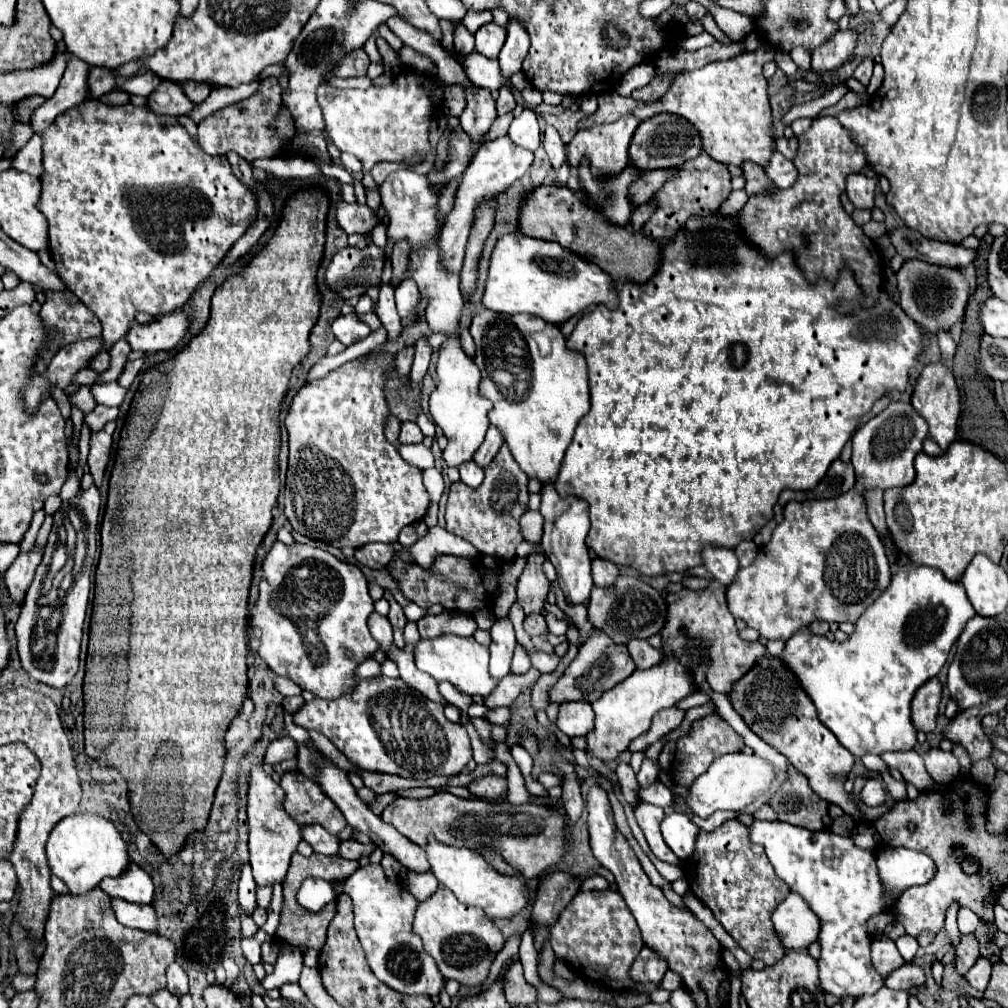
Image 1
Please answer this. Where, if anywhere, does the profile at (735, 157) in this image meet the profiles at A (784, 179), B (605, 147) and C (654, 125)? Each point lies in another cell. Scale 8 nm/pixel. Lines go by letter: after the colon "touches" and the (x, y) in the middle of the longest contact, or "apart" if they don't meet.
A: touches (770, 157)
B: touches (612, 122)
C: touches (682, 118)

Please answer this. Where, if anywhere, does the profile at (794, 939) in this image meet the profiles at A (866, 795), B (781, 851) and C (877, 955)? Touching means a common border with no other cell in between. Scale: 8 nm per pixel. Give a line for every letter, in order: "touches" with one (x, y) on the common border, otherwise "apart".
A: apart
B: touches (810, 910)
C: apart

